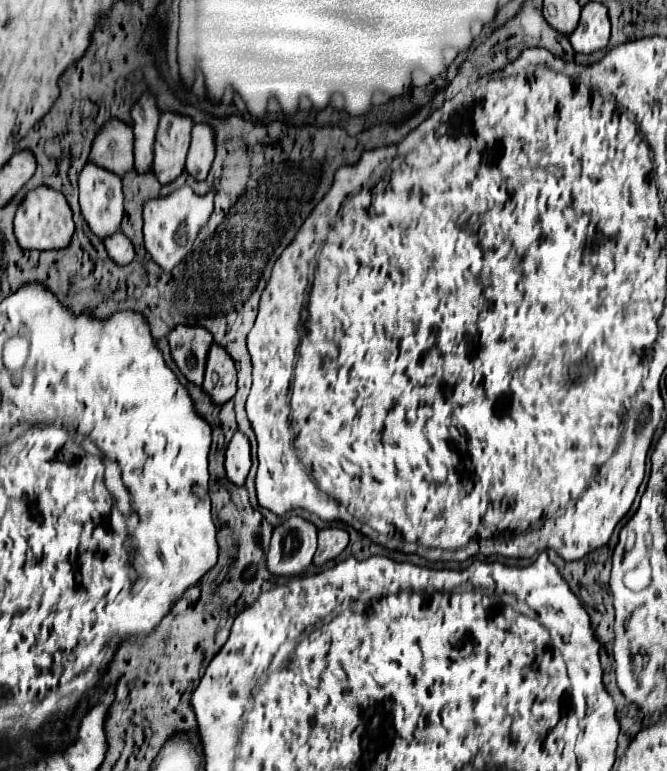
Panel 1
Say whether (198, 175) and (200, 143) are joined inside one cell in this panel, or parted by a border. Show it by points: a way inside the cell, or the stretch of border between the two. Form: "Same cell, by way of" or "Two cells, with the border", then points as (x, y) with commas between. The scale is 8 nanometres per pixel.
Same cell, by way of (201, 175)

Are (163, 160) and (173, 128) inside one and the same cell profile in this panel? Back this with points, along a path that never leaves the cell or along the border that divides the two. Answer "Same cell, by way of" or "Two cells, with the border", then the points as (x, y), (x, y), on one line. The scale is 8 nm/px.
Same cell, by way of (165, 158)

